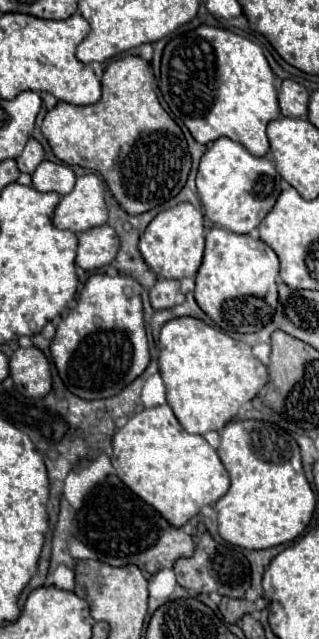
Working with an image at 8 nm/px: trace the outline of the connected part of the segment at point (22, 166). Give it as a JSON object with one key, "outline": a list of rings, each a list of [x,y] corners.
{"outline":[[[29,138],[23,154],[17,158],[19,170],[27,172],[27,174],[33,174],[35,168],[41,164],[41,160],[43,160],[43,146],[35,138]]]}

